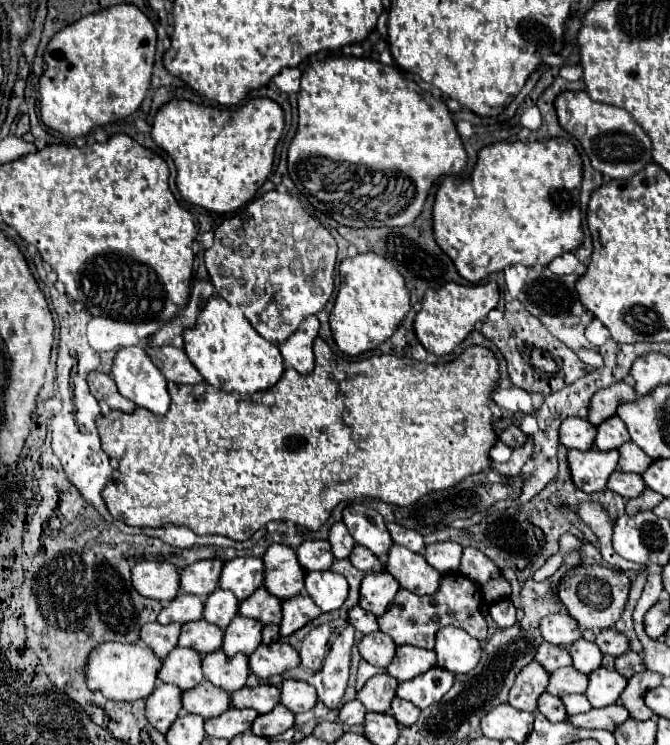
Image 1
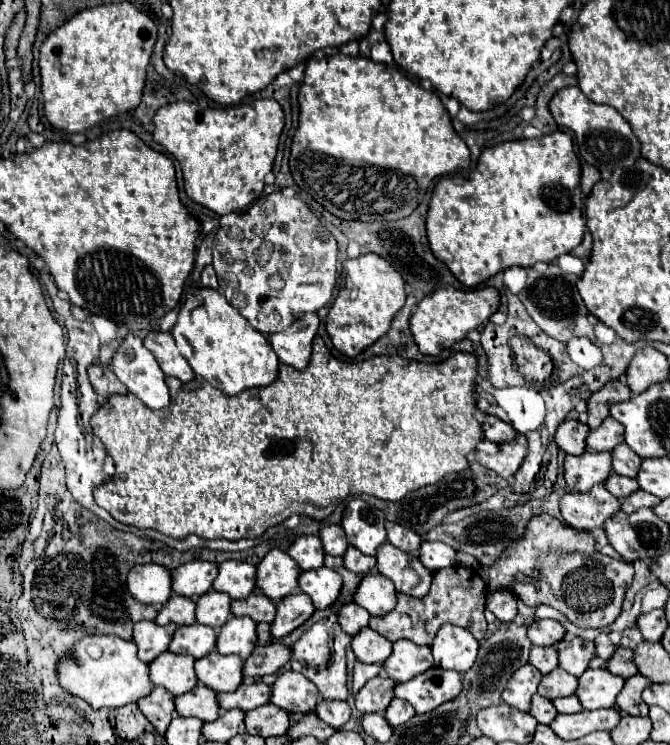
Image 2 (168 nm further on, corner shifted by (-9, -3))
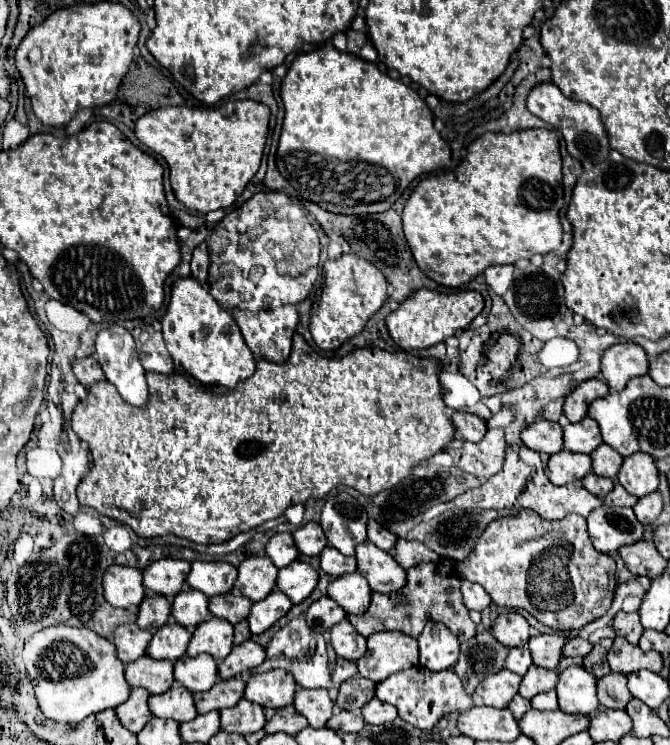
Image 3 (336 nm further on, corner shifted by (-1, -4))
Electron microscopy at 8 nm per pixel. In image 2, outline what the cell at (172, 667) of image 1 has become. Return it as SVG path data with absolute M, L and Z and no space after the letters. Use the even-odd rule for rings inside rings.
M166 651L160 655L160 659L150 663L150 679L154 685L166 687L172 695L182 695L184 691L190 691L194 685L198 685L194 663L196 659L190 655Z

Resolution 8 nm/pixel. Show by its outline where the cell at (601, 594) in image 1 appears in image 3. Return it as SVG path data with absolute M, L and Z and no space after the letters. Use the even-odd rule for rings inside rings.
M522 510L488 524L476 538L468 558L456 564L456 572L484 586L492 604L500 608L524 608L544 626L580 630L610 608L602 606L602 600L610 592L610 576L616 572L616 562L610 554L592 548L586 518L572 514L564 516L564 520L546 522L536 512Z

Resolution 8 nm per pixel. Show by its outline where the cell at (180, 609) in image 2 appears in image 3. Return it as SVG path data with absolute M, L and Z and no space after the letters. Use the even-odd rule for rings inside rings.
M146 594L146 598L142 600L142 604L138 606L138 618L136 618L136 624L140 628L160 628L168 622L170 618L170 602L164 598L164 596L150 596Z

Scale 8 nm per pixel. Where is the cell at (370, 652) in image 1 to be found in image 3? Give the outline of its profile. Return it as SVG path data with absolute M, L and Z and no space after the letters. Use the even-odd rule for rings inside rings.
M342 620L340 624L336 624L336 628L330 630L330 644L340 658L352 662L366 654L366 638L360 636L348 620Z

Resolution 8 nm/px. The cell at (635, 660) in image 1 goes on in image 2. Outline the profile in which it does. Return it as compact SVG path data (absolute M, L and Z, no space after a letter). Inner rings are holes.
M618 647L618 651L614 653L614 657L608 661L608 671L616 673L616 675L620 675L624 679L628 679L632 675L638 675L640 671L636 671L636 663L632 661L632 655L634 655L632 649Z

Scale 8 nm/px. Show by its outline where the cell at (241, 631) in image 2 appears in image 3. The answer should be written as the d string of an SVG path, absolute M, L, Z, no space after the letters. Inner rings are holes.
M220 618L204 620L200 628L194 628L186 654L188 656L210 654L214 660L224 660L232 650L232 632L234 632L232 624Z

